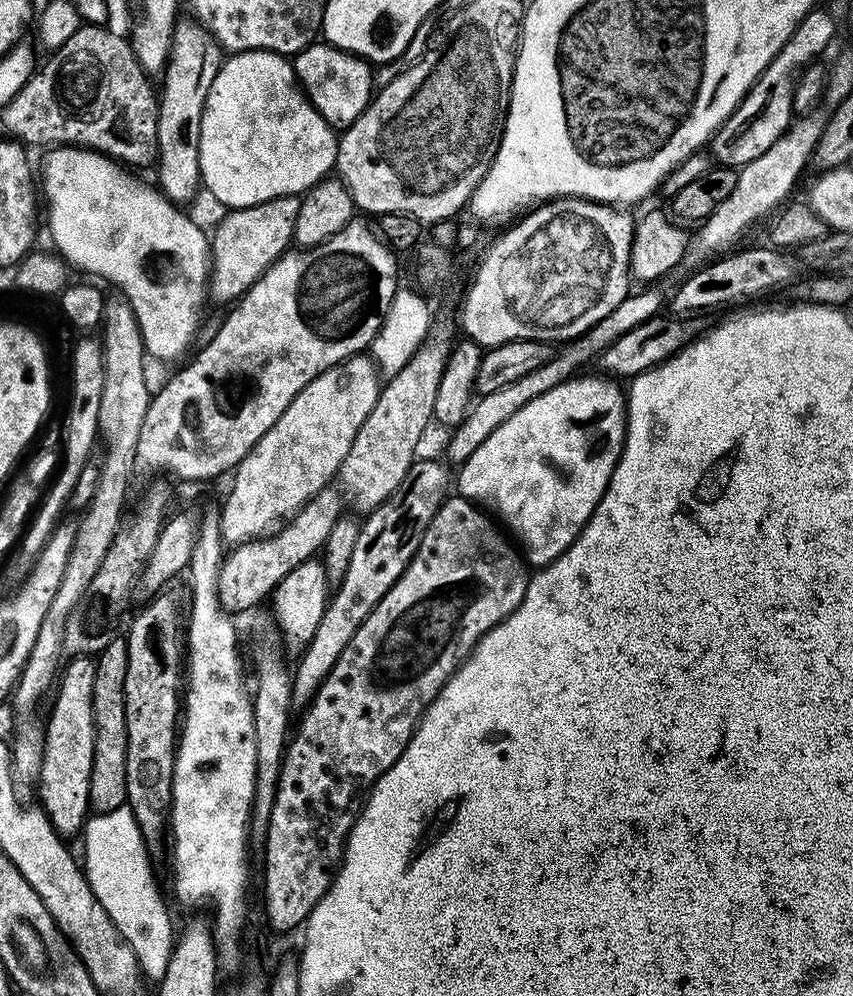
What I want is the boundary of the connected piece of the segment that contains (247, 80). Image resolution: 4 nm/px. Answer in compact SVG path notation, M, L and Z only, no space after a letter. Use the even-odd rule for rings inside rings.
M237 52L229 55L223 61L218 70L218 78L214 78L214 86L210 86L210 94L206 98L206 106L202 114L202 138L198 142L198 154L200 155L200 179L203 187L220 204L225 204L225 209L249 208L255 204L261 204L267 200L273 200L279 196L294 196L303 194L308 189L319 184L335 169L337 133L324 121L322 114L304 95L296 71L292 69L289 57L281 56L278 52Z

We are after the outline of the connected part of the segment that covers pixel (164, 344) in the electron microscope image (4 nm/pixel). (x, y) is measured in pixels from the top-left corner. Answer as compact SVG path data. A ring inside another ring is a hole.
M56 146L53 147L49 152L52 153L50 153L49 156L46 157L44 160L44 188L42 184L42 192L43 195L44 192L46 195L48 195L48 232L50 235L52 235L53 242L56 243L57 249L55 248L55 251L59 253L59 255L63 257L63 259L67 261L67 263L71 265L73 269L75 269L74 267L81 268L82 271L89 272L89 274L92 276L101 276L102 279L116 285L114 287L116 287L119 290L119 293L123 294L127 298L129 306L131 306L131 308L133 309L135 318L137 320L137 324L139 326L139 330L141 332L141 338L144 342L145 353L149 357L154 356L160 360L174 360L180 357L188 348L191 349L191 346L195 343L195 339L199 335L199 332L201 331L202 321L206 314L206 311L204 312L204 306L206 302L208 303L208 297L210 294L210 273L214 267L214 257L212 254L212 245L210 243L209 233L207 231L204 233L203 230L200 229L199 226L196 225L195 222L192 221L191 218L188 217L186 213L184 213L184 210L181 210L179 207L177 207L177 205L173 203L173 201L169 200L168 197L165 196L164 193L160 191L159 187L152 185L151 188L150 185L143 184L143 182L140 180L135 180L135 178L132 177L130 173L123 172L123 170L124 171L128 170L125 170L123 167L121 167L121 165L117 163L117 161L105 156L103 152L94 152L90 148L82 148L79 146Z

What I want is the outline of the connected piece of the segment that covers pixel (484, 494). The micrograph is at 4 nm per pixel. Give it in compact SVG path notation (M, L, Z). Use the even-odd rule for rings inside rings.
M584 374L577 375L575 378L568 379L564 383L560 385L554 386L553 389L546 390L545 393L541 394L541 396L534 397L532 401L526 402L524 406L520 410L518 410L516 413L511 414L510 418L507 418L506 422L502 422L500 426L480 446L478 446L477 450L474 452L474 454L470 455L470 458L465 461L463 464L459 465L458 471L460 472L457 474L455 473L454 476L454 488L459 495L463 496L464 499L470 500L475 502L477 505L480 506L487 506L489 509L496 508L495 515L499 517L501 516L502 519L504 519L503 527L507 529L509 533L510 531L513 532L511 535L515 537L515 539L518 541L519 547L522 549L523 555L526 557L527 563L532 566L543 566L545 564L553 564L556 559L558 559L566 549L573 544L576 539L580 536L580 531L584 529L588 525L588 519L594 514L594 510L598 506L598 502L602 498L602 494L606 490L606 486L610 482L610 478L614 474L614 470L618 466L618 462L620 461L620 455L622 454L622 450L624 449L624 435L626 434L626 430L628 429L628 405L626 403L626 392L623 387L619 388L617 381L615 379L609 378L607 375L604 374L596 374L600 376L582 376Z

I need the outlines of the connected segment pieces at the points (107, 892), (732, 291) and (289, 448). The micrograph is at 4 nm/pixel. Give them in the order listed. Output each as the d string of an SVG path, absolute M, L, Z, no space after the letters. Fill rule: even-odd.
M125 806L89 815L84 821L83 836L82 867L94 898L98 898L102 910L110 914L124 943L134 950L141 973L145 977L164 976L174 947L172 916L164 905L164 896L160 893L159 886L156 885L156 876L148 861L150 852L138 830L134 814Z
M779 247L744 248L733 256L724 256L721 260L713 259L692 272L685 278L680 288L670 298L673 315L688 316L698 310L708 312L711 308L722 308L738 300L750 300L766 292L776 292L779 288L787 289L797 283L802 276L802 264L795 257L790 258ZM713 263L713 264L712 264ZM801 272L801 273L800 273Z
M363 352L323 371L291 400L278 422L233 471L232 490L220 508L220 532L227 545L273 536L305 503L331 485L381 387L375 360Z

